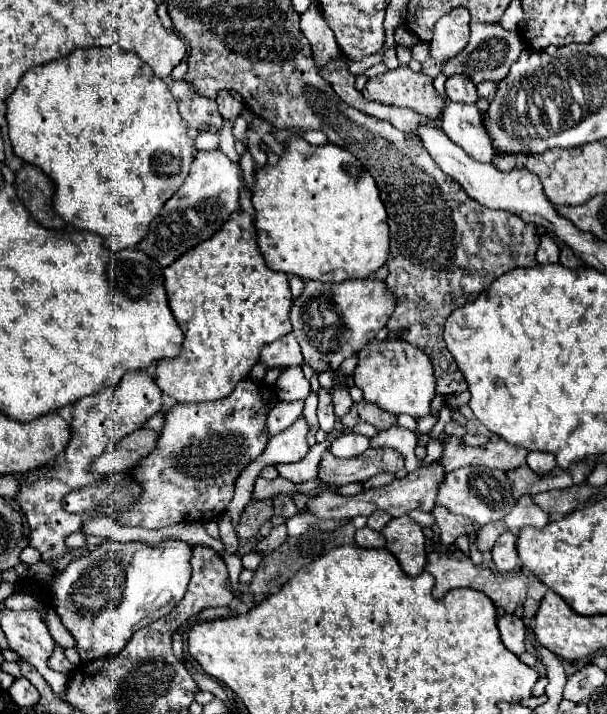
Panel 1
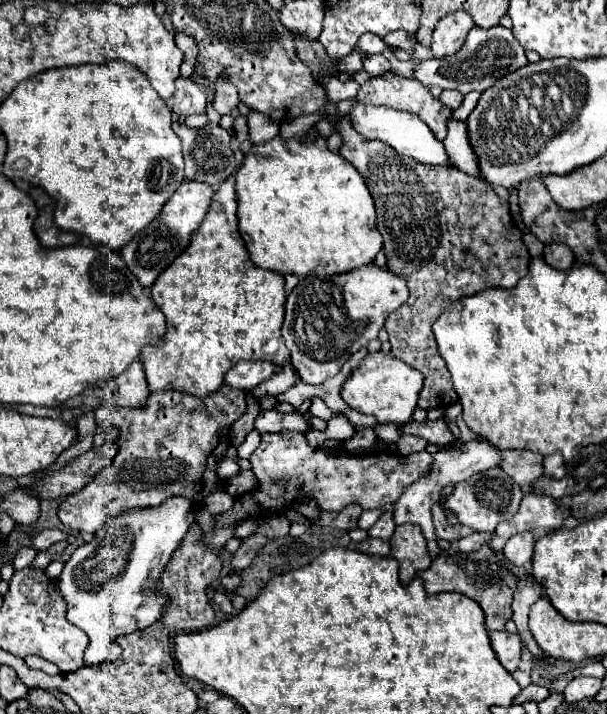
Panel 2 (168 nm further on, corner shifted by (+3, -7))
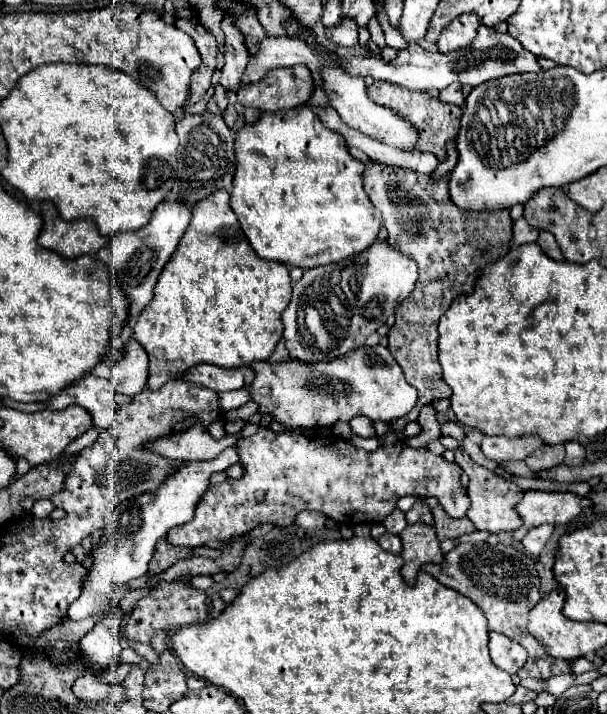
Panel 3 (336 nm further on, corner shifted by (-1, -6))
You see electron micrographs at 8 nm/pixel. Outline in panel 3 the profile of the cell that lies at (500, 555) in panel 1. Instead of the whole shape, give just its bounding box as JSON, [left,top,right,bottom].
[522,524,554,556]

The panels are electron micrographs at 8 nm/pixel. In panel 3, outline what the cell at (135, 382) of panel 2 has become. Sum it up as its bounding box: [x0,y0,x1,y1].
[110,338,148,396]

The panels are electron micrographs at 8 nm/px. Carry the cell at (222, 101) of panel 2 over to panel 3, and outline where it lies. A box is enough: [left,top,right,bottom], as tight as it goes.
[220,16,250,90]

